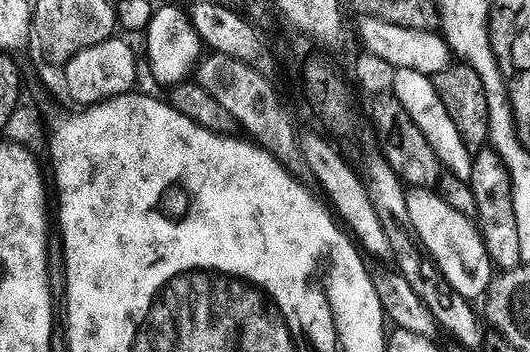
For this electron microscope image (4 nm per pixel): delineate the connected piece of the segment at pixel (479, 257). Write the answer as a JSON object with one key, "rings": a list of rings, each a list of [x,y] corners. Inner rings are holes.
{"rings":[[[414,187],[411,192],[405,194],[407,199],[407,217],[409,228],[415,225],[422,225],[418,221],[418,213],[430,213],[430,241],[425,240],[420,243],[425,256],[438,264],[438,269],[442,272],[442,277],[464,297],[467,302],[474,303],[474,300],[485,298],[486,291],[490,287],[492,280],[492,262],[487,256],[486,248],[479,234],[476,232],[473,224],[466,222],[466,217],[461,212],[456,212],[451,208],[449,200],[437,197],[434,193],[422,189],[426,187]]]}

